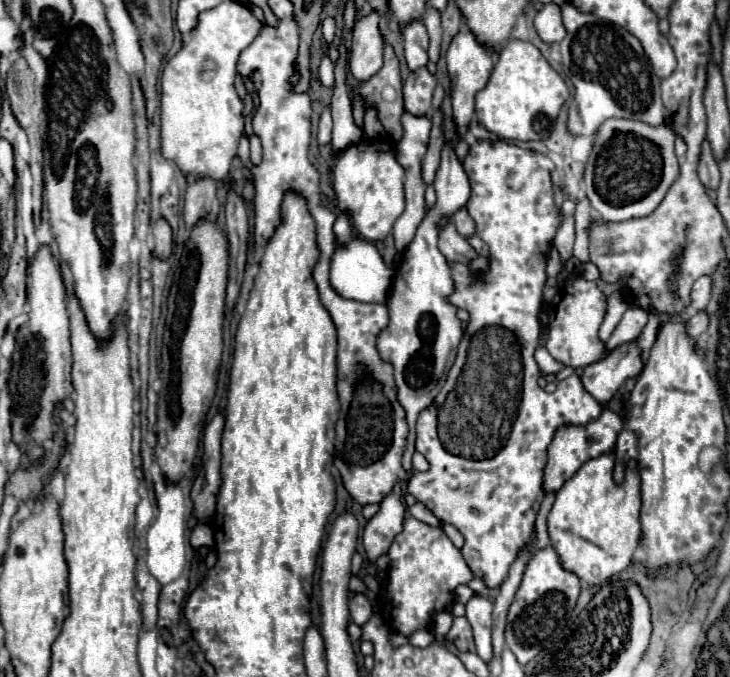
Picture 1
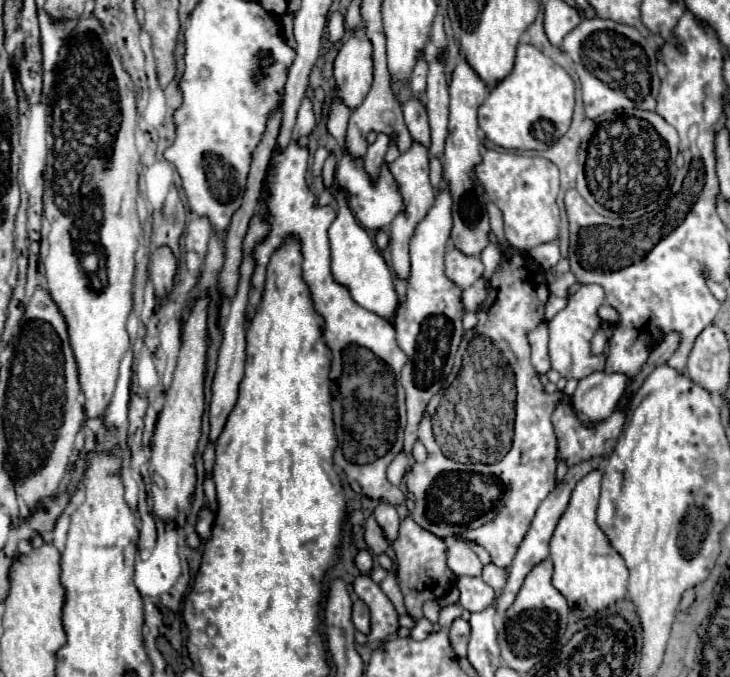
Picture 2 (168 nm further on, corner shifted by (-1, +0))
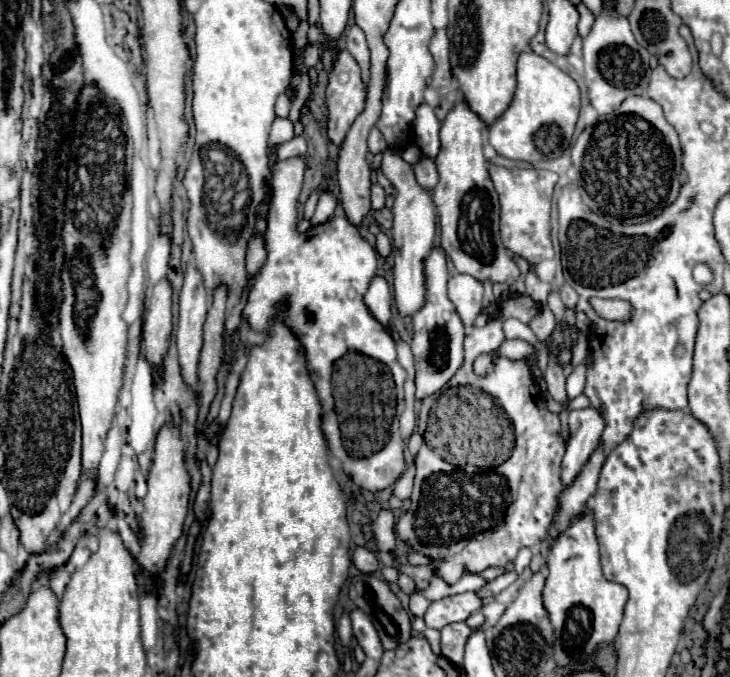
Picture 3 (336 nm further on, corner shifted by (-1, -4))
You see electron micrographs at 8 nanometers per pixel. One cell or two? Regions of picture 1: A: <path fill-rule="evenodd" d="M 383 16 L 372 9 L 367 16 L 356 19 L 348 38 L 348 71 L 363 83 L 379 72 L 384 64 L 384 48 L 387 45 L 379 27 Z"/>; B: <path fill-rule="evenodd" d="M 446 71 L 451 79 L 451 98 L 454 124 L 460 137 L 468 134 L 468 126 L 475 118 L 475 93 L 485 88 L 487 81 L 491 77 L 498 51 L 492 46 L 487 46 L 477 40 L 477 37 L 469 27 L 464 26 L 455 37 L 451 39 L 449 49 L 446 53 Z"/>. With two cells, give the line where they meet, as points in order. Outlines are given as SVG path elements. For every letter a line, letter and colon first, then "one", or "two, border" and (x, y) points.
A: one
B: one

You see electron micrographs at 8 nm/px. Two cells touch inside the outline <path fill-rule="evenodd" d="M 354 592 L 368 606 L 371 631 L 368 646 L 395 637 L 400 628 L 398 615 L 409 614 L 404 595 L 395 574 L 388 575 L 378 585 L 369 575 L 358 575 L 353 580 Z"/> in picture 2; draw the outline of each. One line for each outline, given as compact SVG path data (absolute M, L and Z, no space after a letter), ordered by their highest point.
M388 573L388 575L379 584L384 594L392 601L394 609L401 615L409 614L405 606L404 595L402 594L400 585L398 584L395 574Z
M358 575L353 580L354 592L368 606L371 616L371 631L367 636L368 646L395 637L400 628L399 613L382 588L369 575Z

